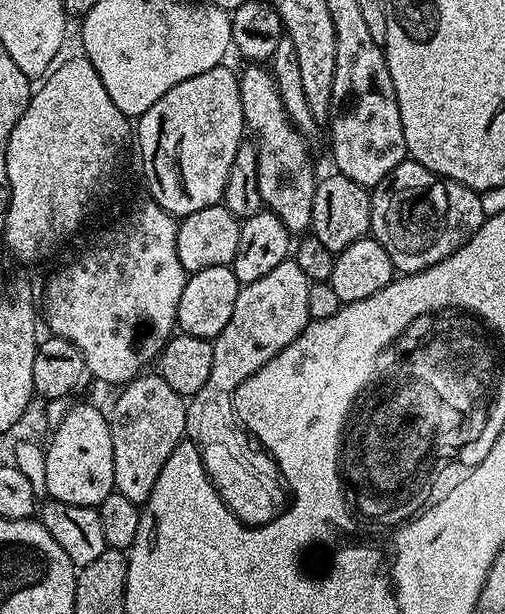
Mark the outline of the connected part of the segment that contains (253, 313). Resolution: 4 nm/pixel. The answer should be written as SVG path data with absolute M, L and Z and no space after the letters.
M286 258L279 262L279 266L275 266L275 270L263 274L263 278L255 278L255 282L242 287L235 298L235 310L231 310L227 326L223 326L223 330L213 340L211 375L207 377L203 390L196 392L188 401L185 410L185 431L188 439L192 440L199 450L209 481L216 486L217 493L234 516L238 516L244 524L250 526L266 524L281 515L287 504L287 485L281 478L277 461L245 431L235 407L235 400L233 404L233 395L236 392L238 395L239 389L247 378L251 378L251 374L267 366L267 362L271 362L275 354L291 346L291 342L295 342L295 338L299 338L299 334L308 326L310 318L307 310L307 290L310 283L307 274L299 270L296 259Z

